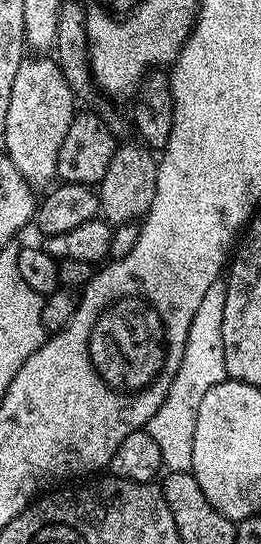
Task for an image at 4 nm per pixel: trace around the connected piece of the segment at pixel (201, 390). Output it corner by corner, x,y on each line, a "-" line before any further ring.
218,280
211,288
207,288
207,296
203,296
203,304
199,304
199,312
195,312
195,320
191,320
179,372
175,372
175,380
171,380
171,388
163,404
159,404
159,412
151,416
147,427
151,440
155,440
156,446
159,447
161,465
169,472
192,471
191,448
199,404
203,404
203,396
207,396
207,392
211,392
215,384
226,381
227,378
223,360
223,332
221,331
224,299
224,281

